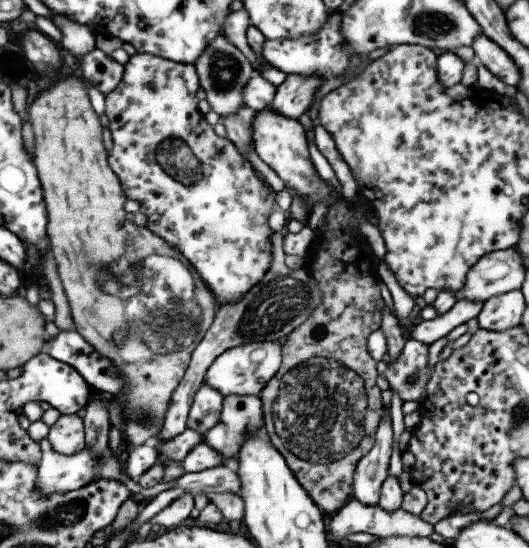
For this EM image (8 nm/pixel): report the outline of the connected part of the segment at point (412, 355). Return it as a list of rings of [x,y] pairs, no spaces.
[[[410,339],[397,362],[377,362],[380,379],[389,383],[390,390],[397,392],[403,403],[419,402],[425,395],[425,388],[432,377],[428,355],[429,345]]]

